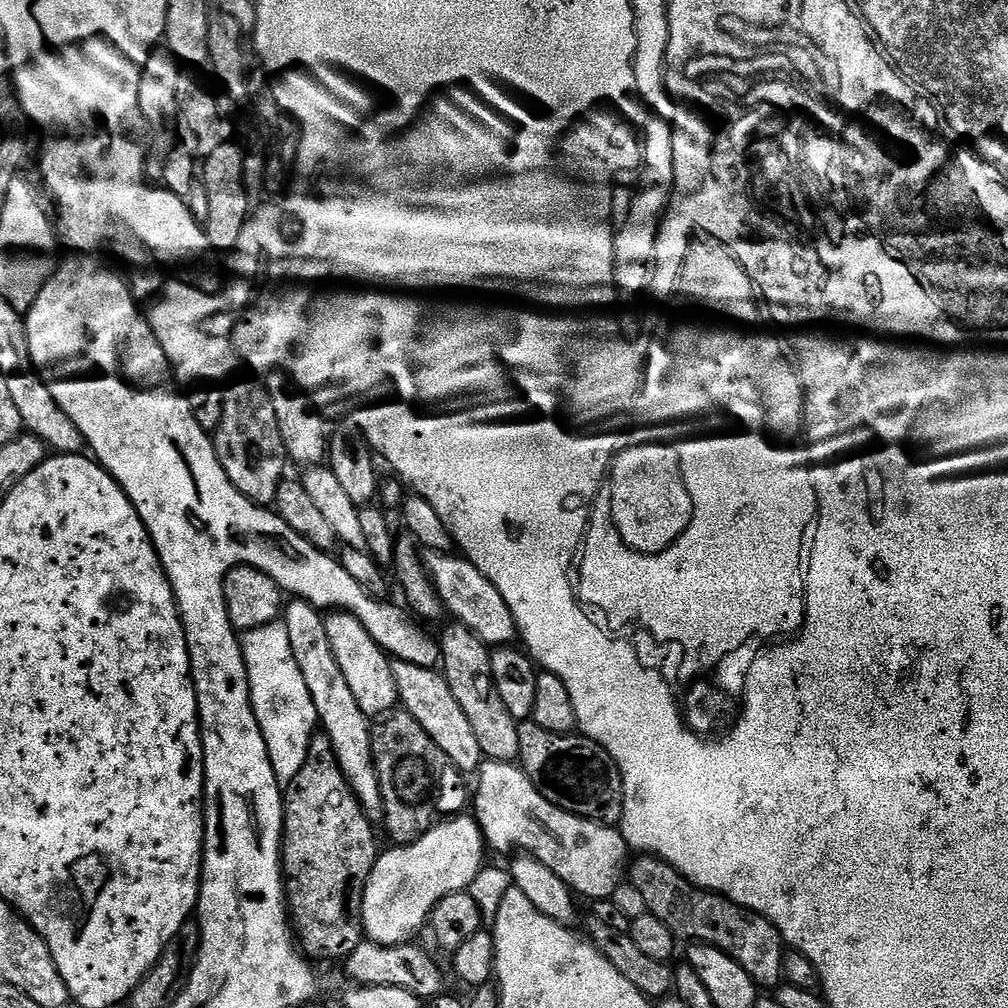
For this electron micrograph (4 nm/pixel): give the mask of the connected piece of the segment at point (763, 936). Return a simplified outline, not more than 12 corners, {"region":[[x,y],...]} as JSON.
{"region":[[659,856],[626,876],[647,915],[730,954],[757,989],[784,978],[765,916],[697,888]]}

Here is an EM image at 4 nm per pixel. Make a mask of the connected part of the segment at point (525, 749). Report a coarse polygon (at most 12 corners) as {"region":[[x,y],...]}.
{"region":[[518,730],[519,767],[554,806],[624,816],[621,765],[583,734]]}

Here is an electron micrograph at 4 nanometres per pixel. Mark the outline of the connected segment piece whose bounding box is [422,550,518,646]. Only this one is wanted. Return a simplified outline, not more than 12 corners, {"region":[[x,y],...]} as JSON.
{"region":[[460,554],[422,559],[447,615],[483,644],[517,639],[494,582]]}

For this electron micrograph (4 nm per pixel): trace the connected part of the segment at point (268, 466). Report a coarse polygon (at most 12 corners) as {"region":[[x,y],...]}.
{"region":[[263,383],[223,389],[226,478],[257,506],[289,463]]}

